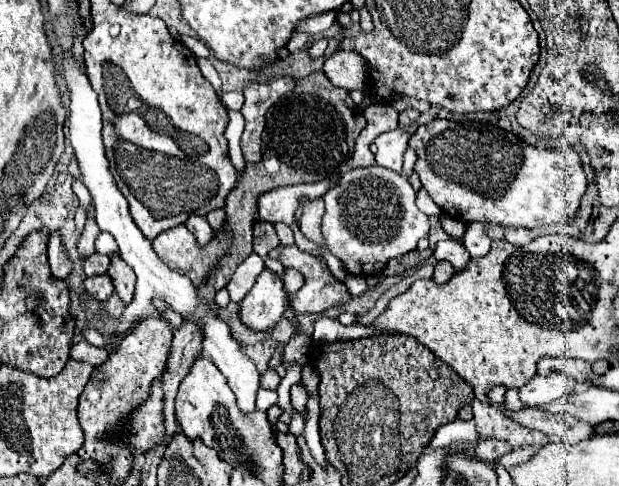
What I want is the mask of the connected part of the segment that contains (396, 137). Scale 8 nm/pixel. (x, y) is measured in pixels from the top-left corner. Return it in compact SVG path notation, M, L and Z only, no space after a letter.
M395 128L395 130L379 134L373 140L375 146L377 146L377 154L375 154L377 164L383 166L383 168L389 168L393 172L401 172L401 168L403 168L403 154L407 150L409 138L411 138L411 134L401 130L401 128Z

